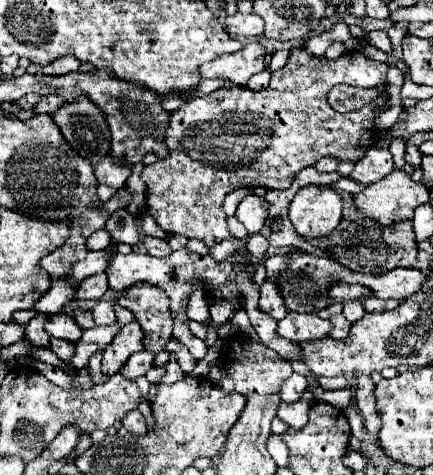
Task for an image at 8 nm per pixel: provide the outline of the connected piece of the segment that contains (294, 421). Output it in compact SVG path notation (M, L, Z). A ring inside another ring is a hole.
M308 381L306 393L302 395L302 399L298 403L283 404L281 402L277 410L277 416L283 420L290 428L301 429L308 422L308 412L312 403L314 403L312 393L312 383Z

